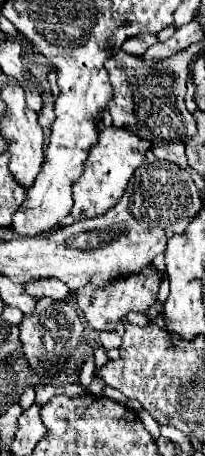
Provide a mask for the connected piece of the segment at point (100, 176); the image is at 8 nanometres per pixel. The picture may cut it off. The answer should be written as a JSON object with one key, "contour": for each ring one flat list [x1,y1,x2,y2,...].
{"contour":[[101,128,97,146,93,146,93,150,89,152,89,158,85,160,85,170,83,170,81,178,77,178,77,182,73,182,75,204,73,204,71,216,75,220,97,218,97,216,105,214,109,208,113,208,119,202,131,174,145,160,145,152,149,148,151,148,151,142,129,134,125,128,123,130,121,128]]}

